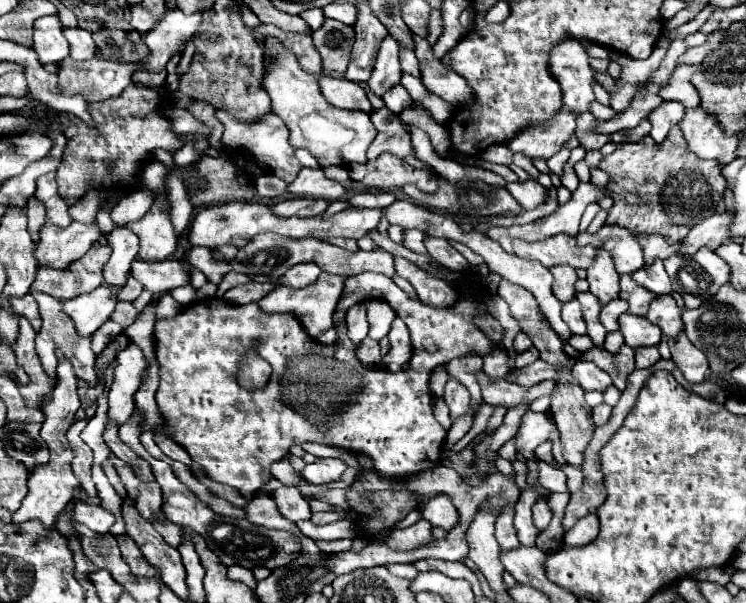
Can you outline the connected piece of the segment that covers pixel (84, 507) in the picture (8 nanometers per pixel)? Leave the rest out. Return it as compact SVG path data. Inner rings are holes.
M77 502L75 510L73 510L73 520L79 522L79 524L85 524L93 532L107 534L109 528L115 522L115 516L109 510L105 510L103 506L87 504L87 502Z

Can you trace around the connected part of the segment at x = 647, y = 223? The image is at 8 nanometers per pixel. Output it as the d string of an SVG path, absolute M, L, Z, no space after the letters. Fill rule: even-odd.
M677 126L669 130L663 144L653 142L649 136L641 142L617 144L617 150L605 156L599 168L611 176L607 188L611 190L613 208L607 224L627 228L633 234L661 234L667 242L681 242L695 224L717 210L727 190L721 164L691 154Z

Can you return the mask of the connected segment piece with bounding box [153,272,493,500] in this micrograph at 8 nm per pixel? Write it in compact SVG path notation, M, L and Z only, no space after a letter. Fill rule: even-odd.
M364 272L351 276L345 280L341 300L335 310L335 330L339 334L337 344L325 346L311 338L299 318L295 314L265 314L257 302L243 304L243 306L231 306L221 300L209 300L209 302L195 302L187 306L183 312L179 312L175 318L157 318L153 338L155 338L155 356L159 362L159 376L161 384L157 390L157 406L163 418L161 432L169 438L173 438L179 446L183 446L191 460L197 462L207 478L237 488L243 498L251 500L257 490L261 490L271 474L269 466L283 456L287 456L289 448L293 444L303 442L317 442L327 446L339 446L345 450L353 450L359 454L365 454L373 460L375 470L385 478L405 478L419 470L425 470L427 466L437 466L439 462L439 450L447 436L445 428L435 420L433 416L433 394L429 390L429 378L431 372L461 356L485 356L493 350L493 342L487 338L487 334L475 326L475 318L479 314L487 314L485 296L479 294L477 282L473 278L463 278L457 282L457 288L461 292L459 300L453 306L447 308L433 308L423 304L419 298L409 298L399 286L393 284L391 278L372 272ZM369 298L385 300L397 316L407 324L411 342L413 342L413 354L405 370L389 372L381 366L367 366L359 362L355 350L357 346L347 338L347 326L345 326L345 312L351 304L364 302ZM249 350L257 350L257 354L273 364L275 372L269 380L279 386L277 392L267 394L267 390L245 390L237 382L239 362ZM323 404L349 404L339 414L333 414L331 418L323 420Z

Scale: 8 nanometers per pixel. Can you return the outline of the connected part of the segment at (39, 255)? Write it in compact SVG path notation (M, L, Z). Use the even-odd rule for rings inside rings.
M71 220L67 228L57 228L49 222L41 228L41 240L37 244L35 258L41 266L65 268L73 260L81 258L101 236L101 228L95 220Z

